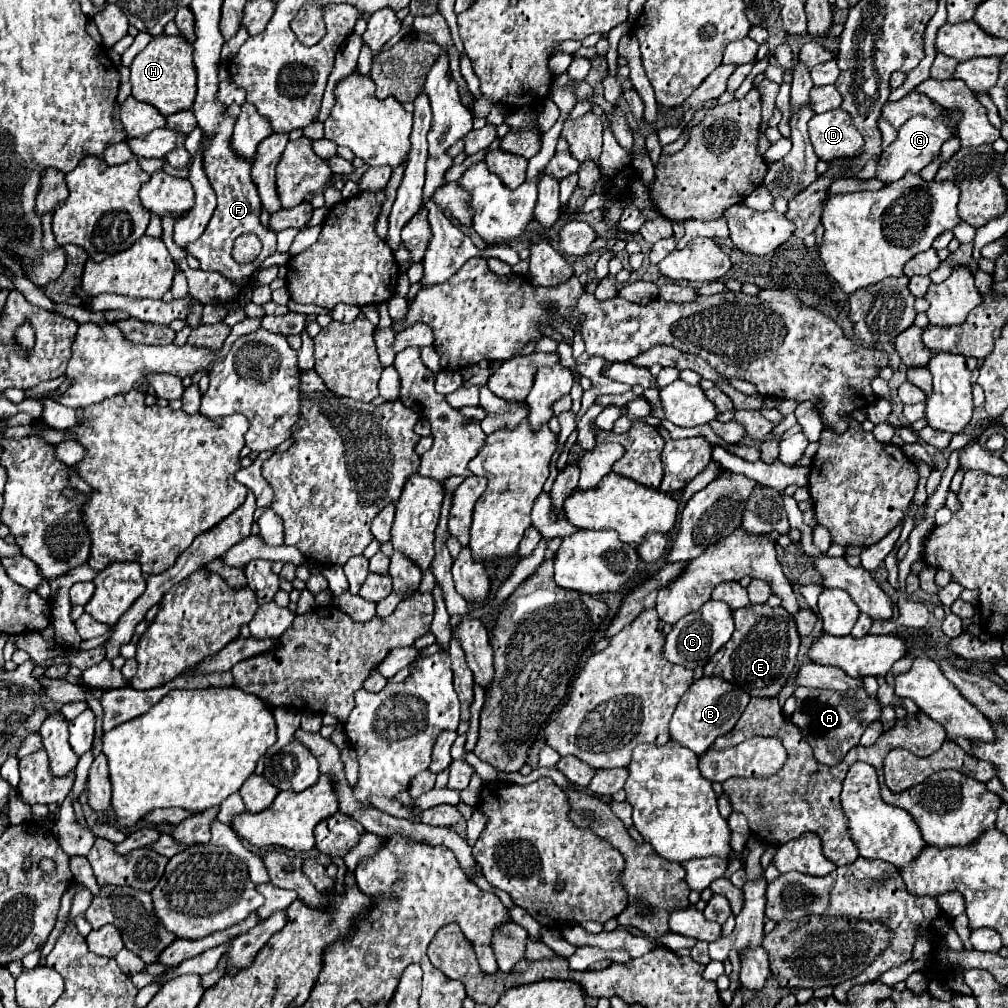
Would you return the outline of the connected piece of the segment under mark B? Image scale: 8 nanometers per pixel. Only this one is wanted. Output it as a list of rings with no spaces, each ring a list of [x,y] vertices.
[[[702,676],[700,680],[694,680],[672,714],[670,740],[692,750],[694,754],[702,756],[718,736],[722,736],[734,728],[734,724],[746,710],[748,700],[750,700],[750,696],[744,690],[732,686],[730,682],[726,682],[718,676],[712,676],[712,678]]]

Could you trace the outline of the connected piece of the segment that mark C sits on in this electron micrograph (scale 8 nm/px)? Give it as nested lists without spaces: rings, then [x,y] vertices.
[[[710,600],[700,610],[684,616],[678,624],[672,626],[670,634],[666,634],[666,646],[664,646],[666,660],[692,670],[704,668],[708,660],[730,640],[732,632],[734,632],[734,622],[732,622],[730,606],[726,602]]]

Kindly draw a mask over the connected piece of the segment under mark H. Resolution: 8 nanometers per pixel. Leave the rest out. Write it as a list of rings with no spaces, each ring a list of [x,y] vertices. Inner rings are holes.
[[[162,34],[152,38],[152,42],[130,64],[132,96],[158,108],[162,116],[170,116],[178,110],[190,108],[196,98],[196,70],[192,52],[192,44],[188,44],[182,36]]]

